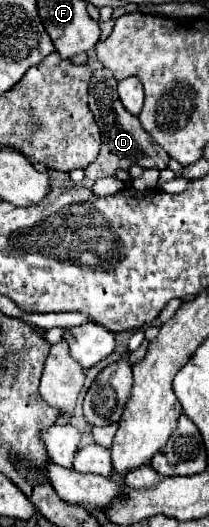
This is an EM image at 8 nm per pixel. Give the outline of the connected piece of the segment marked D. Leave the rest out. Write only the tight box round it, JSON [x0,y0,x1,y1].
[85,69,169,181]

